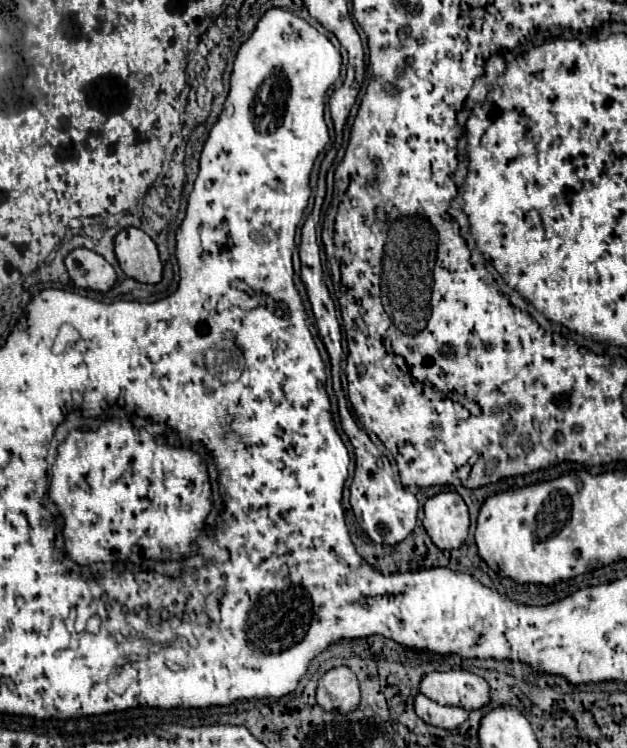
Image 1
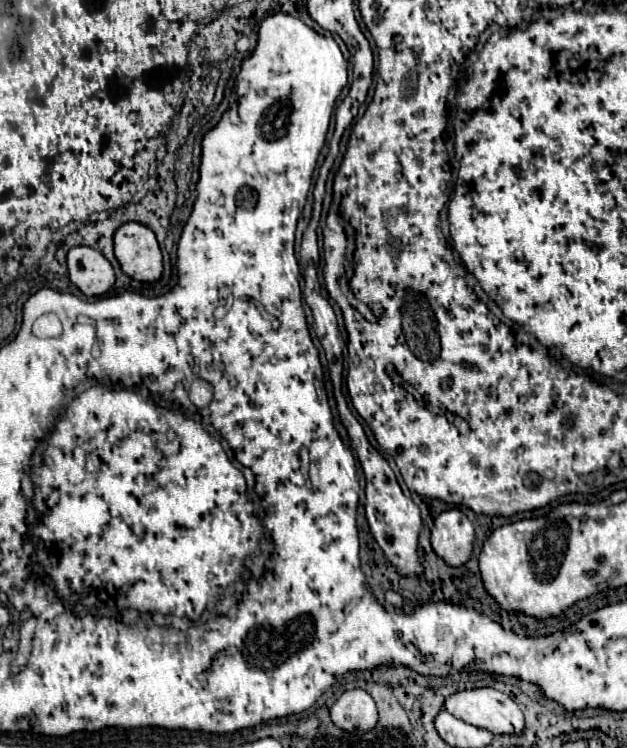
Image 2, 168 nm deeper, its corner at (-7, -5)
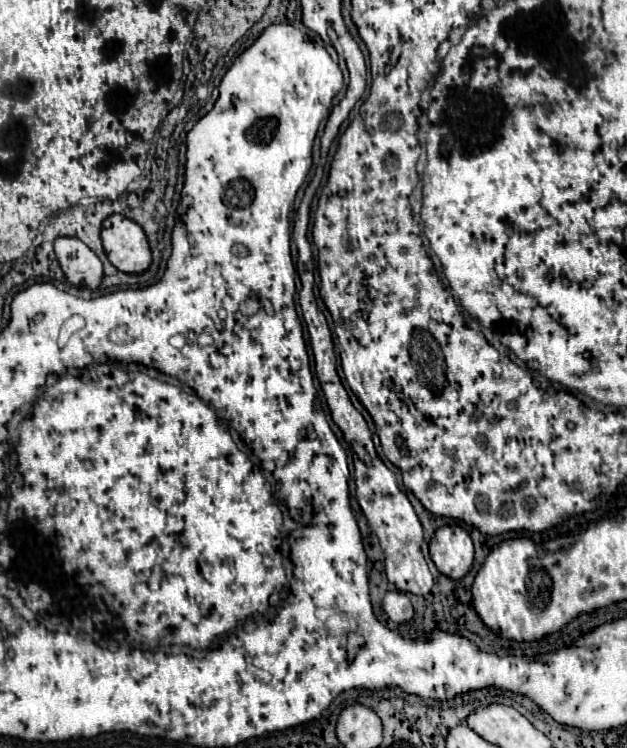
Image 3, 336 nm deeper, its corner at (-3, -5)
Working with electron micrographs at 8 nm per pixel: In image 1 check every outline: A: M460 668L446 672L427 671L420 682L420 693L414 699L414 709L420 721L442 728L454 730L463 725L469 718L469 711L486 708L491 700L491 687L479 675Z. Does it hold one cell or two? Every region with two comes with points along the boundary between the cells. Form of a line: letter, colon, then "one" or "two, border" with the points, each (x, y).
A: two, border (420, 693), (442, 705), (454, 705), (468, 711)

